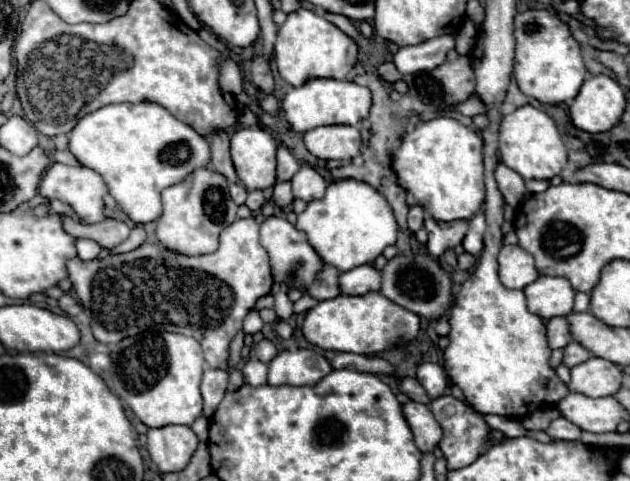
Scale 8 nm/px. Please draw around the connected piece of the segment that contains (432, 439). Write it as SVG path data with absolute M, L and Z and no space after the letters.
M409 400L403 404L403 416L415 436L415 446L423 454L433 452L433 448L439 444L439 436L443 436L443 432L439 432L439 424L431 416L429 406Z

